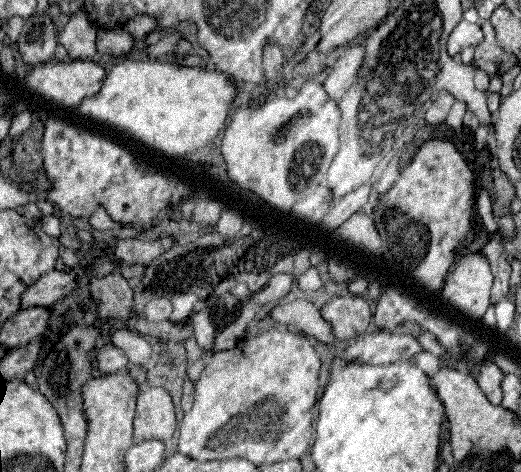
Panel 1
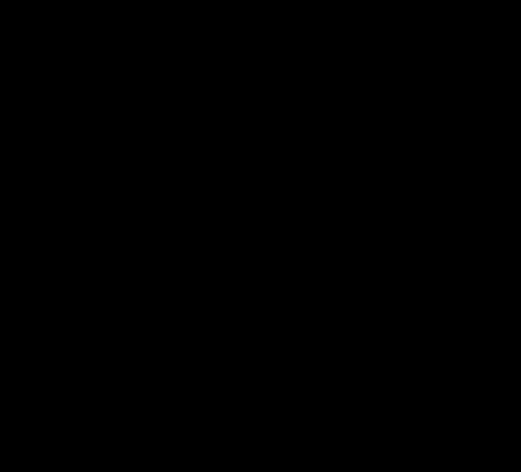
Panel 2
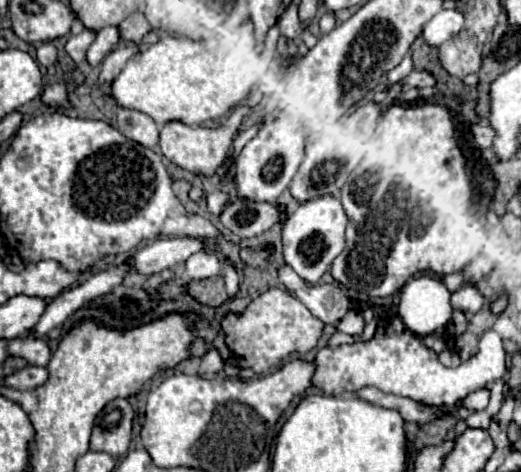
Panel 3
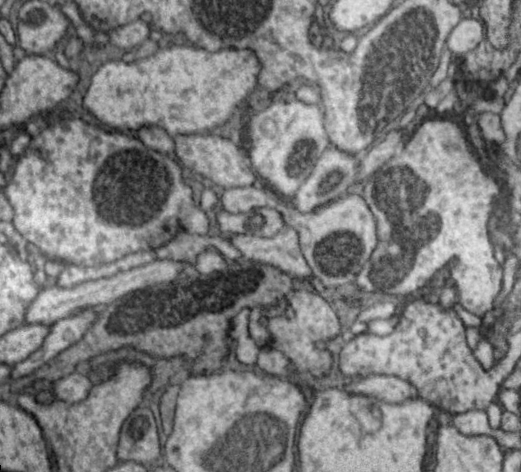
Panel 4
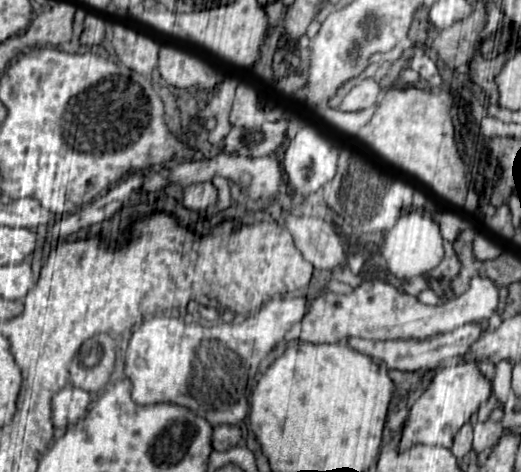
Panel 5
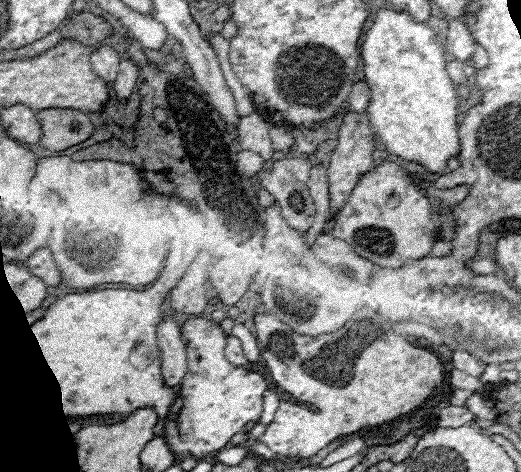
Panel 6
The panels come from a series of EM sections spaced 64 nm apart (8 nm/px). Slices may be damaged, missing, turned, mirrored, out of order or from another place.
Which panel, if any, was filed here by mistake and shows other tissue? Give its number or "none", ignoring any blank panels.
none

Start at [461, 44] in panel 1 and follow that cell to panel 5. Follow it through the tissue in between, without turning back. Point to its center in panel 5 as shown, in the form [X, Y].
[450, 10]

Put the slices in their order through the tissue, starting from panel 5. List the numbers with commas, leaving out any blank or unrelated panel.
5, 3, 4, 6, 1

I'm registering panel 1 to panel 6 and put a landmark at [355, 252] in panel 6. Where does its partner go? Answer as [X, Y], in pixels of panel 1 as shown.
[308, 192]

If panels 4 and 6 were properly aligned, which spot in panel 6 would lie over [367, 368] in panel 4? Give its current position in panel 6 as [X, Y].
[190, 345]

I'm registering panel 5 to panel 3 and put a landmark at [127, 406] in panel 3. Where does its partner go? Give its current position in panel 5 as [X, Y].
[106, 344]

